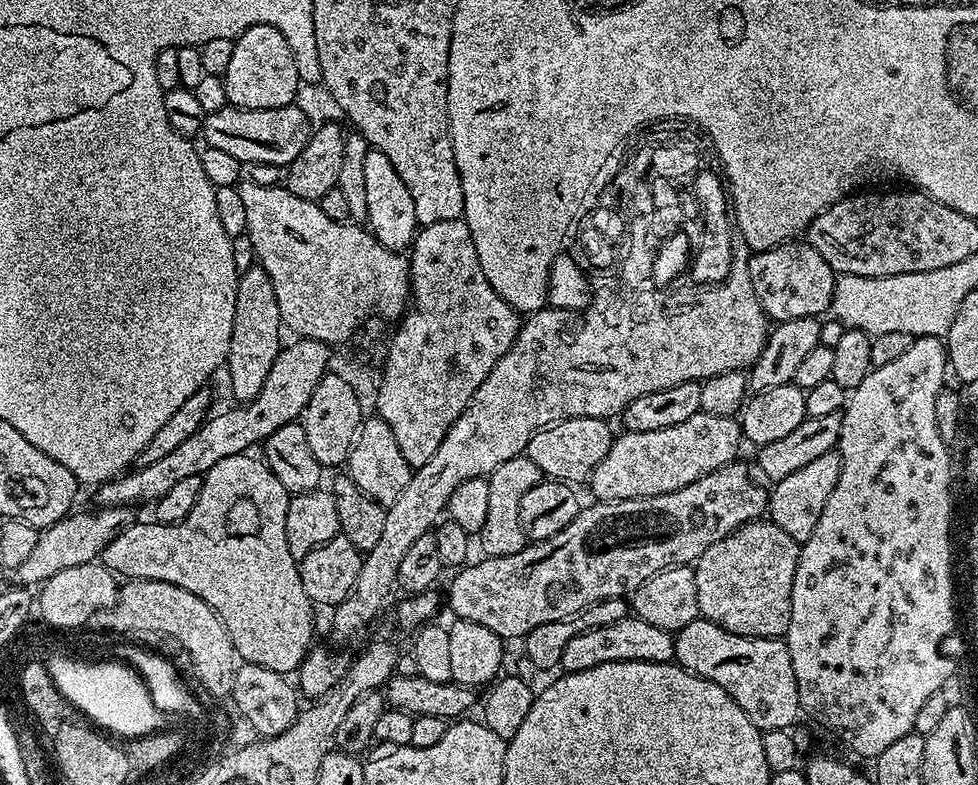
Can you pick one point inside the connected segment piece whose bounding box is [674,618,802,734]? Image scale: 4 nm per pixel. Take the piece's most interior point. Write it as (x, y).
(757, 672)

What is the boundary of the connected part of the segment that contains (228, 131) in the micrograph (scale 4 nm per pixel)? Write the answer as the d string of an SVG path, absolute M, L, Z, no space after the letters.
M290 103L284 108L237 108L229 106L209 112L204 117L204 131L202 133L203 143L210 147L217 147L218 150L226 150L234 158L240 160L241 165L250 164L278 164L287 166L306 150L306 142L312 137L314 124L308 121L308 116L302 109L296 108L295 103Z

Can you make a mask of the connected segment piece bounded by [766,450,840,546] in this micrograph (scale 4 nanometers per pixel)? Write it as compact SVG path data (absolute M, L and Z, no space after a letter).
M833 450L822 454L822 458L814 458L814 462L802 466L802 470L794 470L794 474L786 474L786 478L775 481L768 493L767 519L776 524L778 530L786 530L786 534L790 534L790 538L794 538L797 544L804 545L810 534L814 534L814 526L818 526L818 518L822 518L822 510L826 510L826 502L838 482L839 473L840 454L839 451Z

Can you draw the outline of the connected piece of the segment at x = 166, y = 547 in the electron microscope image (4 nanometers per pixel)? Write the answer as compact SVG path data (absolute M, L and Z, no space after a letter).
M252 454L222 458L222 462L210 466L210 470L204 473L203 478L202 494L198 494L198 502L194 502L194 510L190 510L190 514L186 514L186 518L182 518L182 522L177 524L158 524L155 522L139 524L139 522L133 522L113 538L110 546L106 546L100 551L99 563L120 578L170 582L174 586L182 586L182 590L190 590L190 594L202 598L202 602L206 602L206 606L210 606L210 610L214 610L214 614L222 622L222 626L226 626L226 634L230 634L230 642L236 647L237 657L243 663L254 663L266 667L267 670L274 670L283 674L295 673L314 644L312 641L314 605L308 599L306 590L302 590L300 565L290 554L290 546L286 546L286 510L288 509L290 493L282 486L282 482L278 482L278 478L271 472L263 459L256 457L255 460Z

